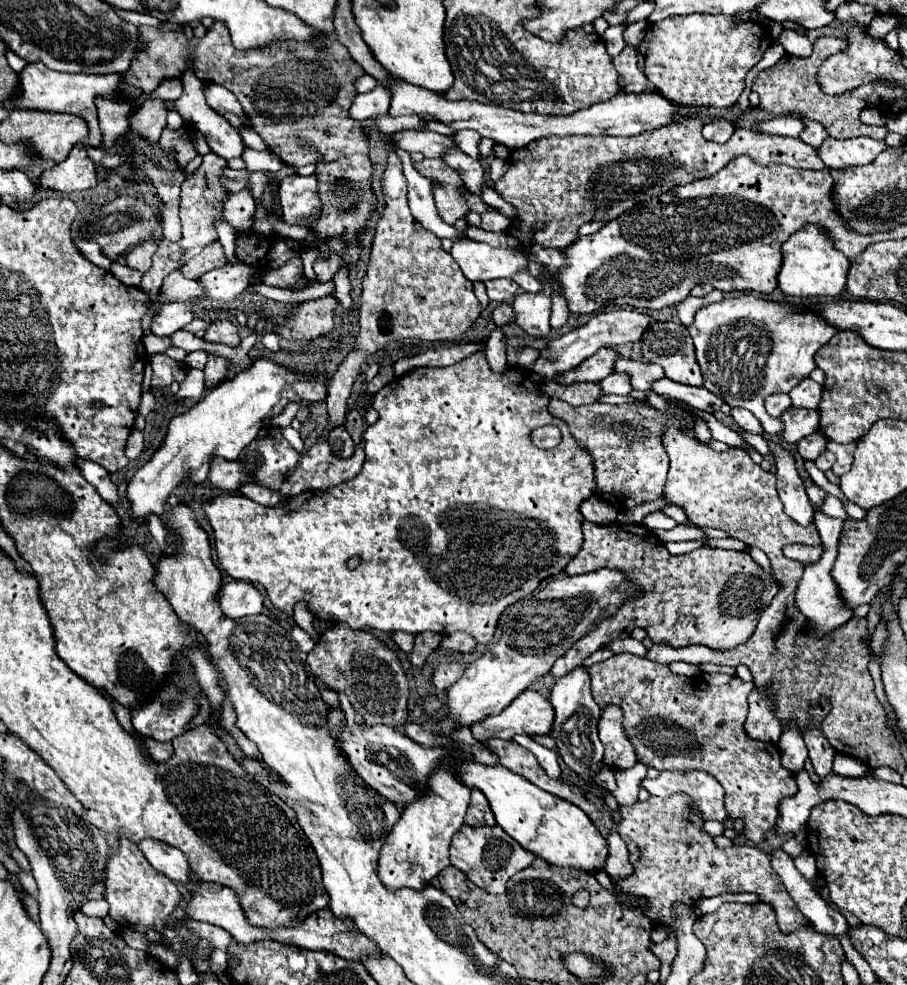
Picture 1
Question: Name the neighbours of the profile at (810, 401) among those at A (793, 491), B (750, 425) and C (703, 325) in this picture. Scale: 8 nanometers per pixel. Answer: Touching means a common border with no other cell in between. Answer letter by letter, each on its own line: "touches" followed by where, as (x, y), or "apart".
A: apart
B: apart
C: touches (797, 383)

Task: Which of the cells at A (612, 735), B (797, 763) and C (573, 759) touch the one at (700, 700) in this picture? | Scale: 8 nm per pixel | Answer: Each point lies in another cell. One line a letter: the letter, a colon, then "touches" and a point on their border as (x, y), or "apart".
A: touches (623, 729)
B: touches (782, 762)
C: touches (591, 691)

